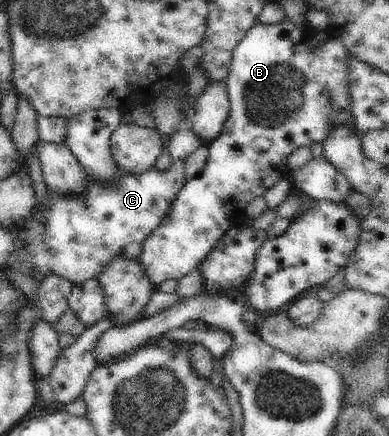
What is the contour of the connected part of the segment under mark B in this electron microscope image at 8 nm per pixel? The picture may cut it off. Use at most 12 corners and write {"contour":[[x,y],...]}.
{"contour":[[255,24],[201,174],[143,242],[193,275],[290,155],[352,127],[349,52]]}

